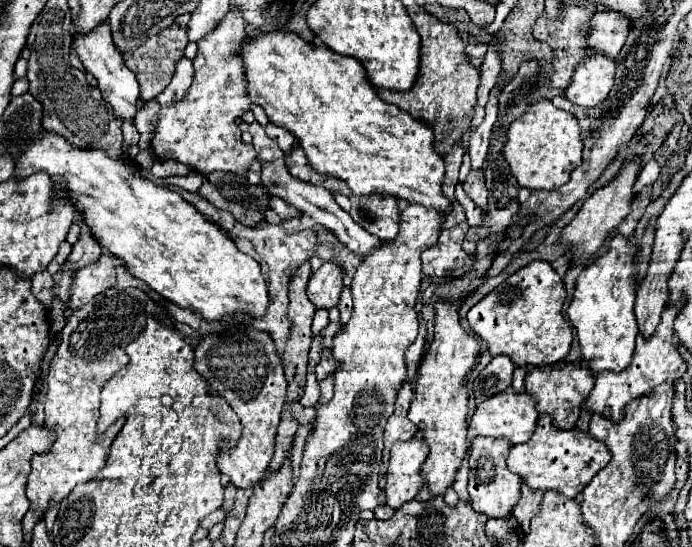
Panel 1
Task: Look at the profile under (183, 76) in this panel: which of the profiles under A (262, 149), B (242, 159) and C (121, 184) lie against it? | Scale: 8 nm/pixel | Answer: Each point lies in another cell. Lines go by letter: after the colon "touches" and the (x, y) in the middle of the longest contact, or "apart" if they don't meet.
A: apart
B: touches (187, 89)
C: apart

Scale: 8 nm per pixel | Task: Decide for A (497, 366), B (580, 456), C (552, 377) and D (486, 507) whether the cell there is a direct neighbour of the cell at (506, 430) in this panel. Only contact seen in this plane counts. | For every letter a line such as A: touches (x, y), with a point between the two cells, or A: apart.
A: touches (495, 395)
B: touches (531, 435)
C: touches (535, 401)
D: touches (496, 437)

